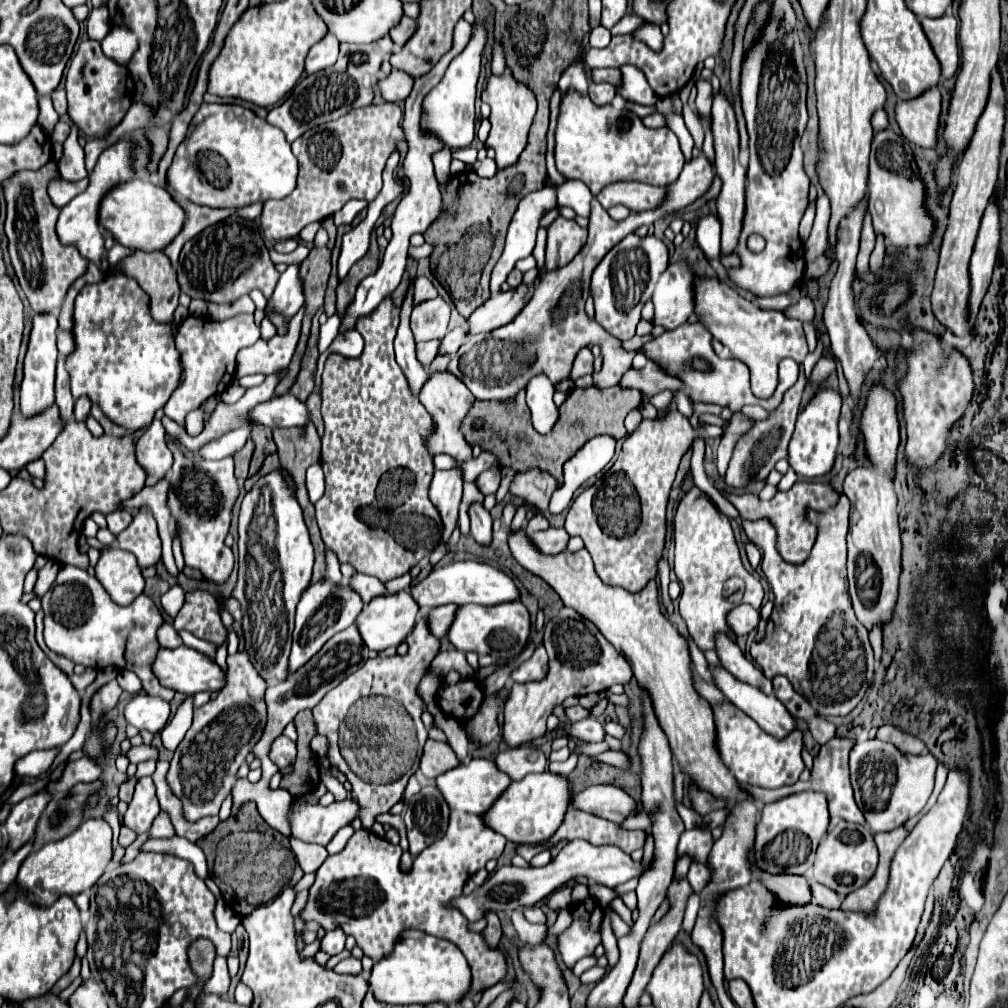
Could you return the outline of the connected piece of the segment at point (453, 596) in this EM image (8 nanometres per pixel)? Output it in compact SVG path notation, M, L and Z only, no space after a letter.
M456 561L444 567L436 567L430 571L430 575L420 581L416 587L412 587L412 597L420 607L438 607L446 603L456 603L456 605L468 605L468 603L478 603L478 605L500 605L508 601L520 601L520 591L510 575L504 571L488 565L488 563L478 563L478 561Z

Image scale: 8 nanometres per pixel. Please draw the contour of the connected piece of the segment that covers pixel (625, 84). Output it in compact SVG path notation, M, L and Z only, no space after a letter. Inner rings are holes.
M623 65L620 70L622 71L622 87L616 89L620 97L640 105L656 105L656 95L650 89L640 69L632 65Z

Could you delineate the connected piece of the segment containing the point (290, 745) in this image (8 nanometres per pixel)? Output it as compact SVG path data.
M278 737L272 743L272 751L270 751L270 759L278 765L278 769L286 769L290 765L296 763L296 743L288 737Z

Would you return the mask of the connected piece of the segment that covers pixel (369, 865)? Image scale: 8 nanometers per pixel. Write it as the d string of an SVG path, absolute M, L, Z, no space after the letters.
M452 811L446 835L428 845L414 859L410 871L402 871L400 845L392 845L372 831L360 829L352 835L342 853L328 855L316 871L316 881L310 887L308 907L302 917L306 921L316 921L326 931L336 927L344 929L344 933L352 935L358 947L364 949L364 955L374 961L388 957L400 935L408 929L452 941L470 963L470 993L484 991L506 975L506 957L500 949L490 949L482 935L472 935L468 931L468 919L460 909L450 907L450 903L462 895L466 881L482 869L488 859L498 859L502 855L504 845L506 839L490 829L480 815Z

